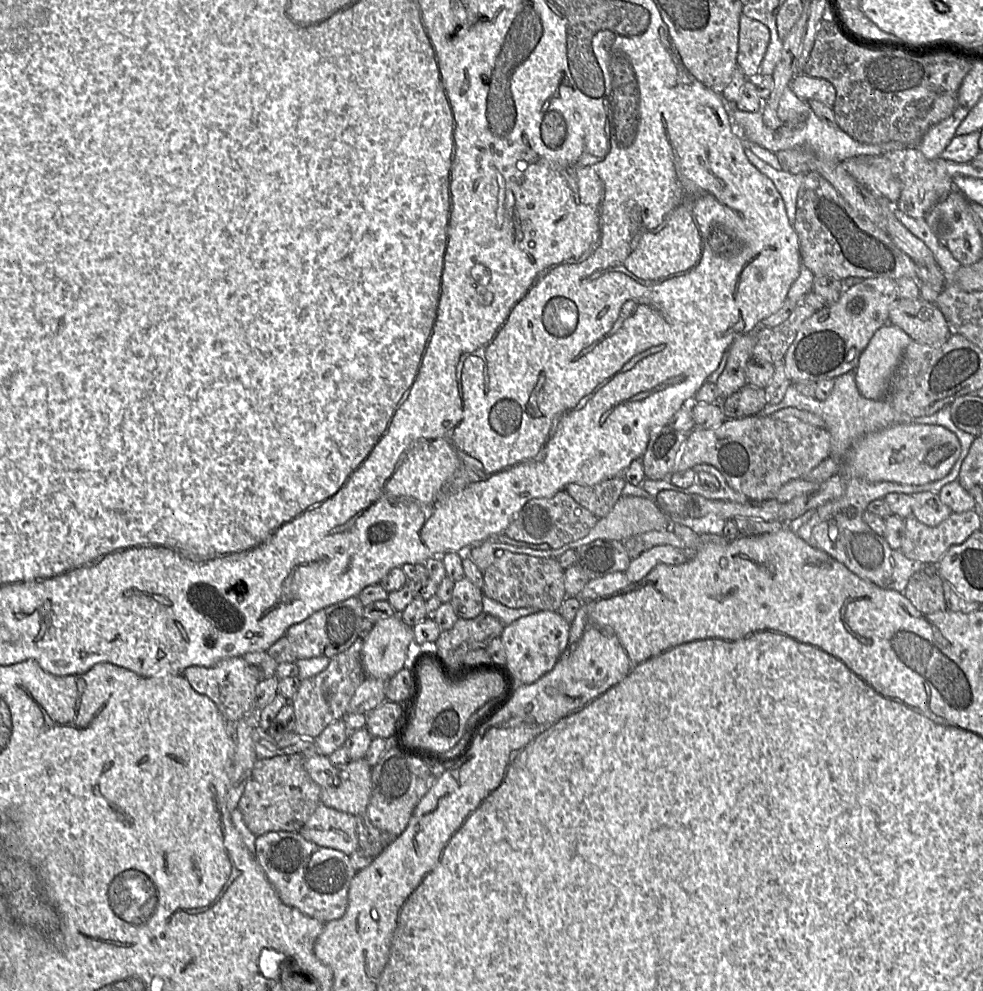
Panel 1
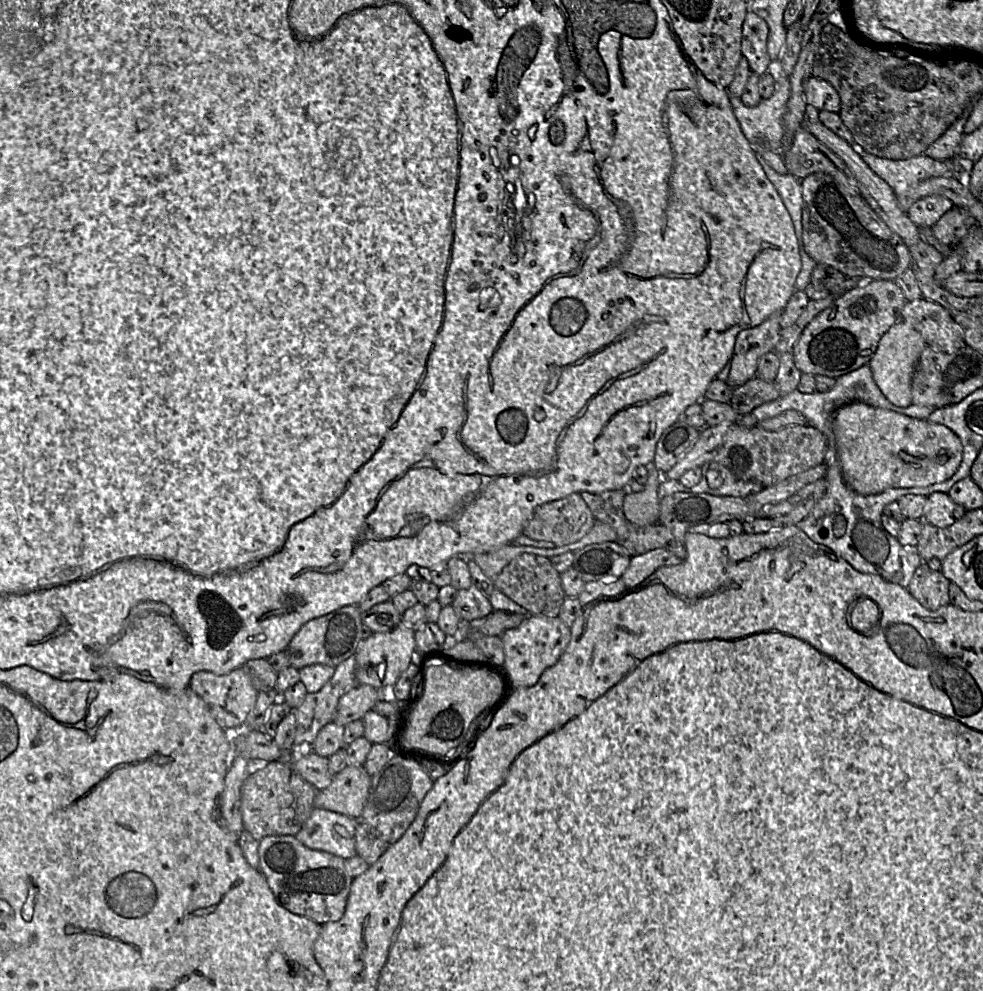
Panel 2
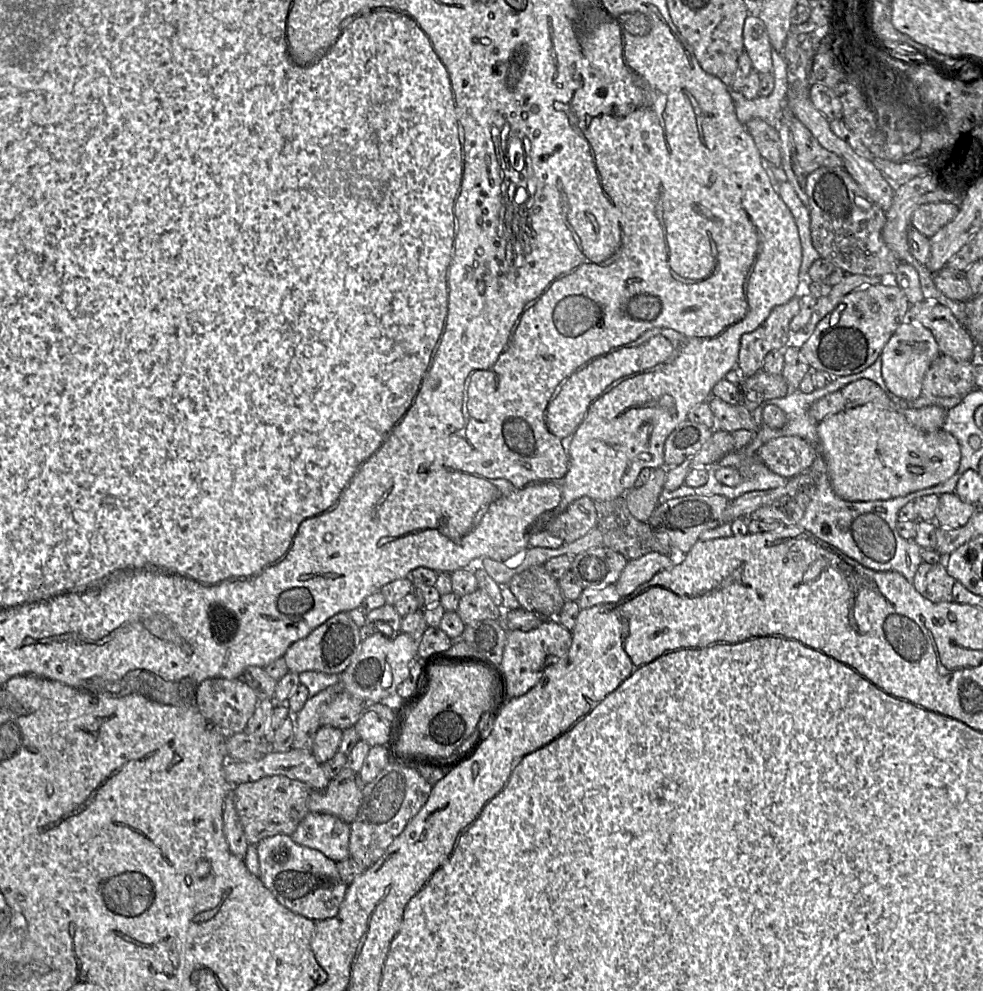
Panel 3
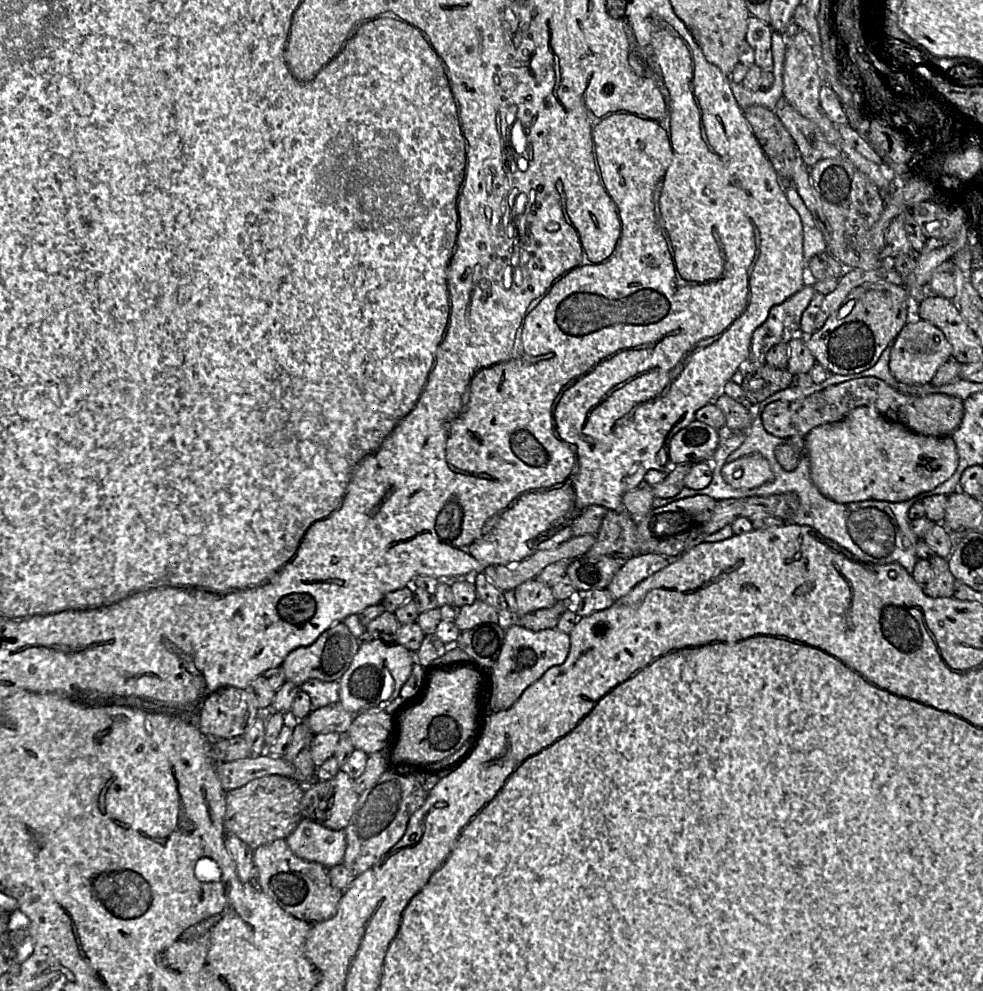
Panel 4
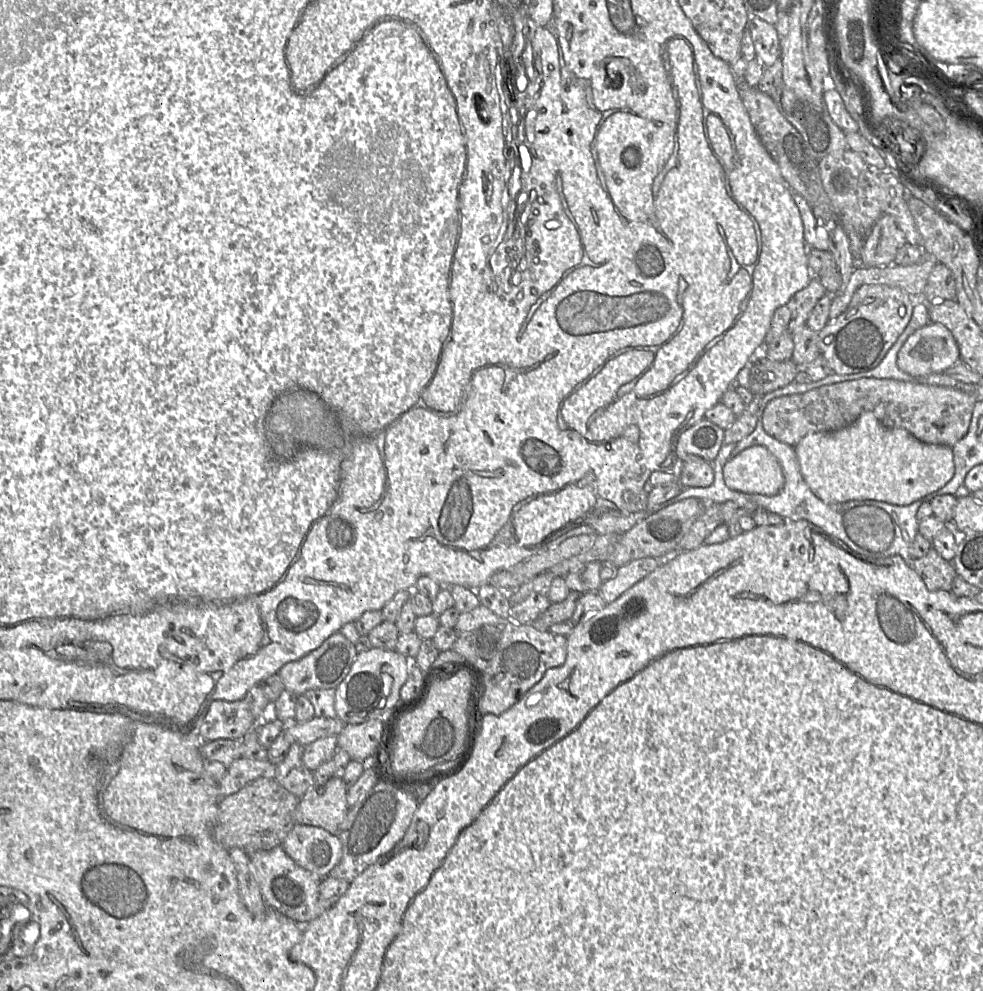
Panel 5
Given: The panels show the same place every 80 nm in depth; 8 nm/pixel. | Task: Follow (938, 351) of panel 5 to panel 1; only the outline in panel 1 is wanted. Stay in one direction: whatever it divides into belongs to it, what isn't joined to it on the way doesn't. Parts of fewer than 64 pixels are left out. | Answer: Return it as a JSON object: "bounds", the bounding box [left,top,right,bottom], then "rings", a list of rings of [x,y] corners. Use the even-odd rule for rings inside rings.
{"bounds":[855,323,913,400],"rings":[[[887,323],[879,328],[867,347],[861,353],[858,364],[855,368],[855,381],[860,394],[872,400],[886,400],[890,380],[907,346],[913,340],[901,328]]]}

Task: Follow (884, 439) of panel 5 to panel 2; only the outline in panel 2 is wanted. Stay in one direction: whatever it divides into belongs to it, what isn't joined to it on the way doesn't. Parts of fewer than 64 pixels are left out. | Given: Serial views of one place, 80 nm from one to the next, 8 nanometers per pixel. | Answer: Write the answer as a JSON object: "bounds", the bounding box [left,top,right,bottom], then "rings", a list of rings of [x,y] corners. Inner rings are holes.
{"bounds":[833,402,962,495],"rings":[[[860,402],[845,405],[834,414],[833,432],[844,481],[861,495],[944,482],[962,460],[962,443],[948,427]]]}

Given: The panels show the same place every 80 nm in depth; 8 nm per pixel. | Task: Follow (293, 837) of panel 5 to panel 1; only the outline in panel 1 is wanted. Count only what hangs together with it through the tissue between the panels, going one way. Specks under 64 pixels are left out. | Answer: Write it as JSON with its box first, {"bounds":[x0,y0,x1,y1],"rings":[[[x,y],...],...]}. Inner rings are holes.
{"bounds":[299,803,358,856],"rings":[[[321,803],[299,833],[318,846],[339,850],[348,856],[358,849],[356,817]]]}

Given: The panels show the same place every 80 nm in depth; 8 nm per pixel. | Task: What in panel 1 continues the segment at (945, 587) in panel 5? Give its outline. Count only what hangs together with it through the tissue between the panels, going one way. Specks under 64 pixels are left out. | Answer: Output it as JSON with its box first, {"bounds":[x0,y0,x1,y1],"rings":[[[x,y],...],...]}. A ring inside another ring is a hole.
{"bounds":[903,569,946,614],"rings":[[[924,569],[914,573],[903,594],[923,614],[946,610],[943,579],[939,574],[928,576]]]}

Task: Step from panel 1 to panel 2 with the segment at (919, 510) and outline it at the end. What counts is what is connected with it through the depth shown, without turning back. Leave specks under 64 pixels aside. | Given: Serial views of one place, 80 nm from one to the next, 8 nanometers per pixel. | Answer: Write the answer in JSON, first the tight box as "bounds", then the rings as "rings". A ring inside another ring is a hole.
{"bounds":[923,492,966,528],"rings":[[[934,492],[927,496],[923,513],[923,523],[946,528],[966,513],[966,509],[956,504],[948,493]]]}

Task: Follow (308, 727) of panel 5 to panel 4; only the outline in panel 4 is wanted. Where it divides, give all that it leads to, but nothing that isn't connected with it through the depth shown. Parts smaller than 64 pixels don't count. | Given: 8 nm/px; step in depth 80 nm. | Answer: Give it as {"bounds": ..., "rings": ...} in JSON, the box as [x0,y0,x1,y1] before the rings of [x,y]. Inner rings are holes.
{"bounds":[298,702,354,734],"rings":[[[339,702],[327,705],[316,710],[312,710],[310,714],[305,718],[305,720],[298,720],[298,721],[305,721],[312,733],[320,734],[320,733],[330,733],[330,732],[337,732],[339,734],[346,734],[347,730],[349,729],[354,715],[347,712],[343,709]]]}

